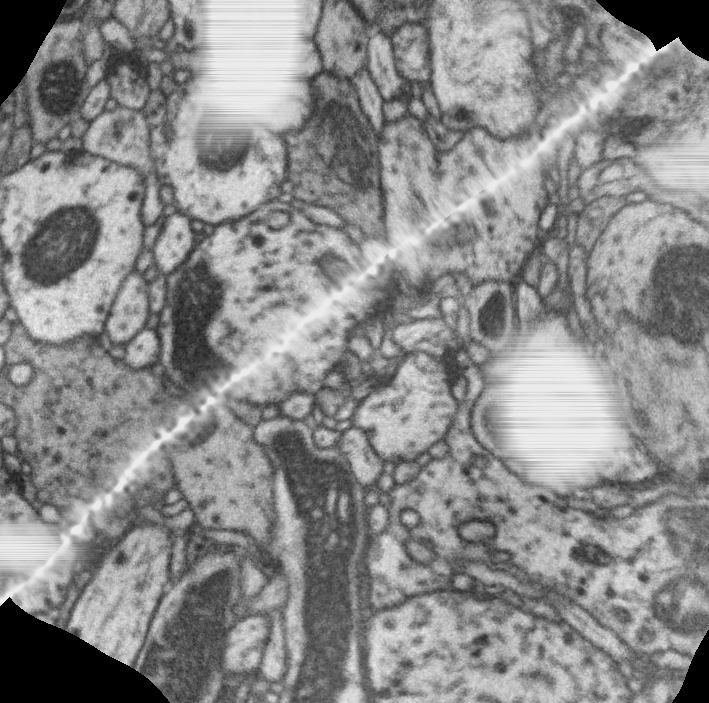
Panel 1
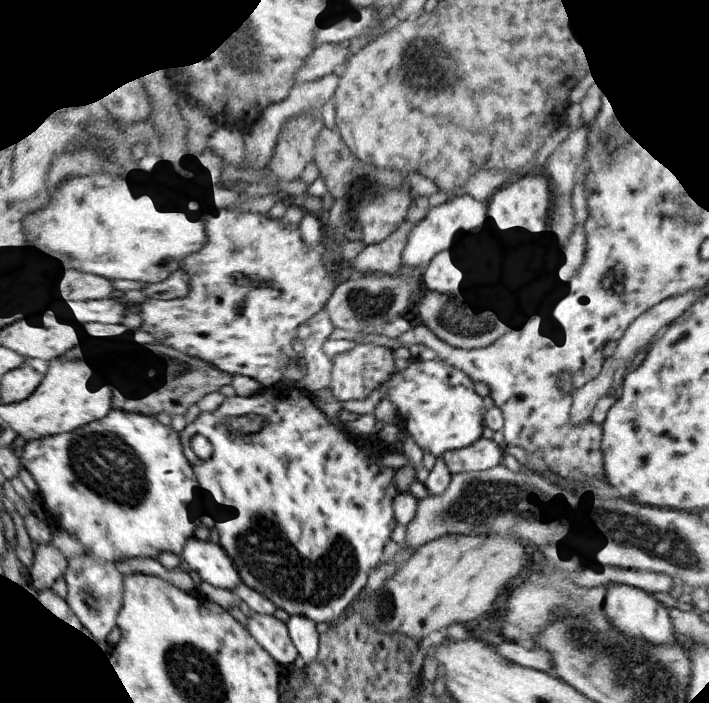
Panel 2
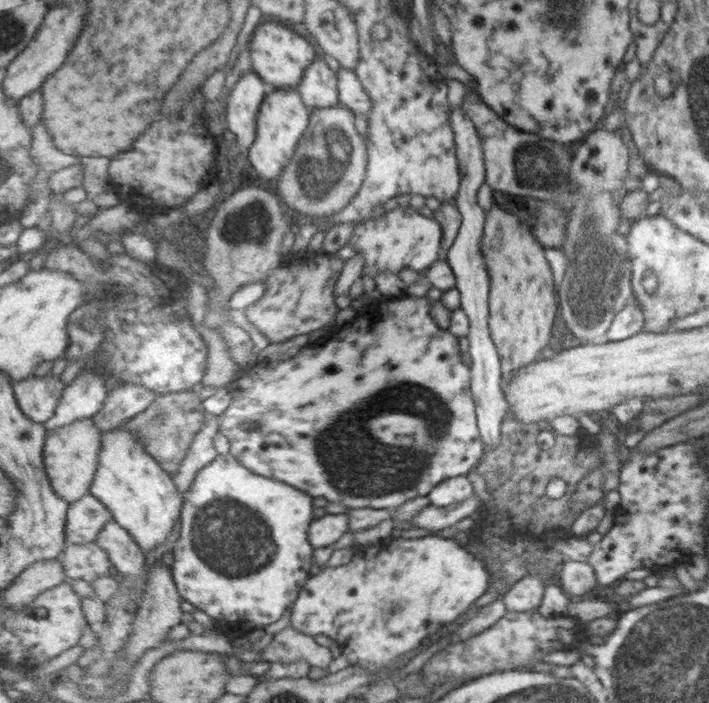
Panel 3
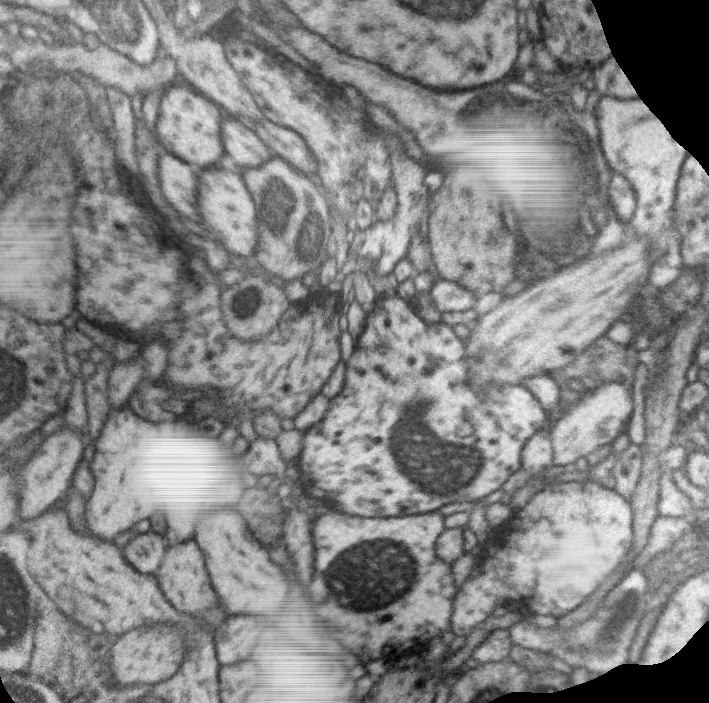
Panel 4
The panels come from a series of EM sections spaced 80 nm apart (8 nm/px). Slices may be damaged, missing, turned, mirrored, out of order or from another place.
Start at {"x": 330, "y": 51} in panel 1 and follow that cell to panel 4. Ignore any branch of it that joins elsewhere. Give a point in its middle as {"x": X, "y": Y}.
{"x": 184, "y": 579}

